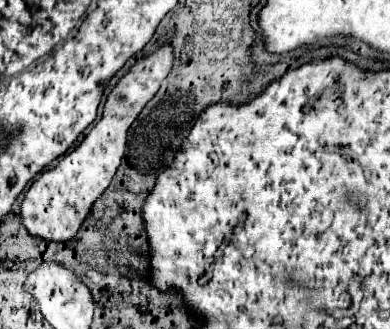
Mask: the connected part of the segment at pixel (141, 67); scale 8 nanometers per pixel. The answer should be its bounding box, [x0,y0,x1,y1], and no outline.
[20,44,174,242]

